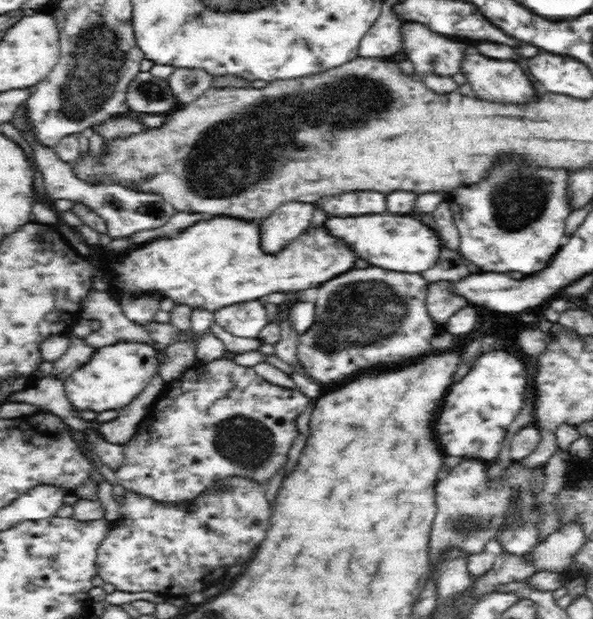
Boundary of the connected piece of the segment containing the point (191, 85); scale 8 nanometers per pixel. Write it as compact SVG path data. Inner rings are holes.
M173 67L172 74L167 76L167 84L176 94L178 102L194 102L214 84L214 76L202 68Z

